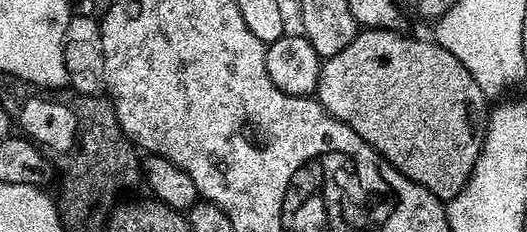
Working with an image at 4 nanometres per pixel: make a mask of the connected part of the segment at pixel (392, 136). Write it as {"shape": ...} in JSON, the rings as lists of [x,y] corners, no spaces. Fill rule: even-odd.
{"shape":[[[367,28],[359,31],[354,40],[348,42],[348,46],[344,46],[344,50],[340,50],[340,54],[327,56],[321,61],[316,99],[324,106],[324,110],[328,110],[328,114],[332,114],[337,120],[344,122],[352,130],[356,130],[356,134],[360,134],[360,138],[364,138],[364,142],[368,142],[368,146],[377,150],[393,168],[403,172],[412,182],[424,186],[438,200],[449,202],[452,198],[456,198],[456,194],[460,194],[460,190],[464,190],[464,186],[476,166],[476,160],[486,137],[488,99],[477,86],[472,74],[444,46],[435,43],[430,38],[428,40],[413,40],[410,36],[401,36],[402,34],[401,31],[388,28]]]}

